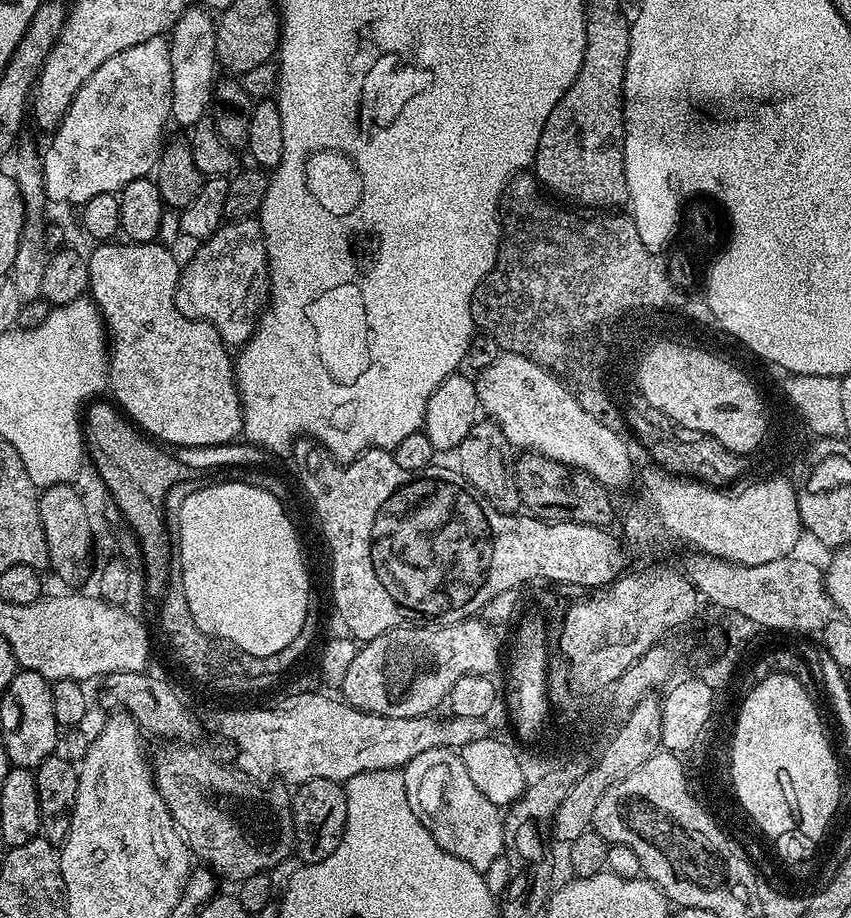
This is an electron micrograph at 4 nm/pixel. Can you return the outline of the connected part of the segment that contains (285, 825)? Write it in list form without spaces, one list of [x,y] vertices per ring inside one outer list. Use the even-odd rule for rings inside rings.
[[[160,742],[150,756],[152,775],[156,778],[156,788],[162,794],[188,851],[196,856],[201,865],[207,866],[217,877],[239,882],[271,873],[287,856],[294,852],[292,834],[292,806],[287,795],[275,796],[267,792],[263,783],[252,780],[231,763],[223,764],[208,752],[195,748],[192,742]]]

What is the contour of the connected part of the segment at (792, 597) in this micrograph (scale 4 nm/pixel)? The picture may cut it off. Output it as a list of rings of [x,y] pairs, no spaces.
[[[692,554],[688,565],[682,568],[687,583],[708,596],[708,604],[717,608],[740,608],[753,619],[760,620],[768,630],[780,632],[819,633],[826,622],[833,619],[834,607],[824,587],[821,565],[793,563],[778,558],[774,562],[762,562],[758,566],[735,564],[719,560],[717,556]]]

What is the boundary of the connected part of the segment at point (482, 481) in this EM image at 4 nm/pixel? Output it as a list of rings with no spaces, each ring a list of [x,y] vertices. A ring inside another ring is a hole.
[[[487,418],[481,419],[470,430],[470,434],[462,438],[460,447],[455,449],[455,456],[460,463],[458,465],[460,475],[466,478],[470,486],[474,486],[474,490],[478,490],[478,494],[488,499],[490,506],[494,506],[494,510],[513,514],[521,511],[522,505],[516,485],[514,449],[498,425]]]

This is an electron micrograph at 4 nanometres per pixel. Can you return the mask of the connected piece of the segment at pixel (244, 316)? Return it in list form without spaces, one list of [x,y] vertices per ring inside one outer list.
[[[249,218],[225,222],[221,224],[216,233],[197,248],[200,249],[193,254],[192,261],[183,265],[180,283],[176,286],[176,309],[186,318],[204,320],[212,324],[225,344],[243,346],[255,332],[260,314],[270,299],[268,255],[264,245],[264,235],[260,229],[260,221],[256,218]]]

